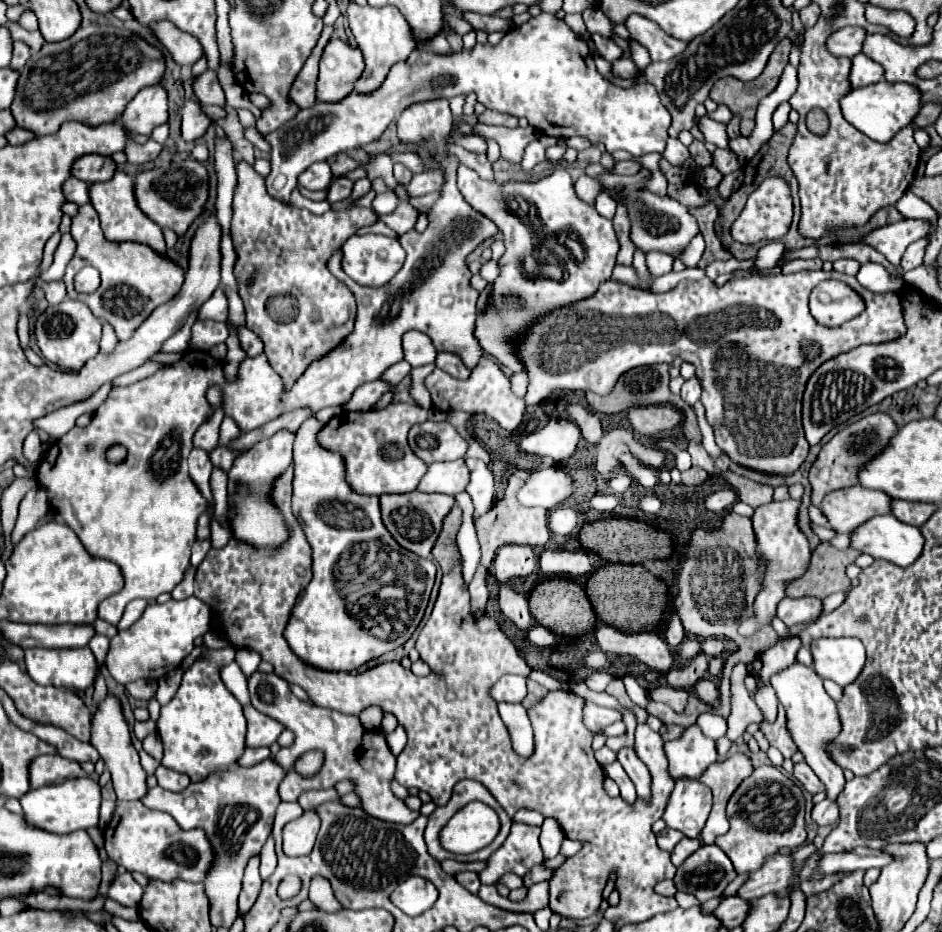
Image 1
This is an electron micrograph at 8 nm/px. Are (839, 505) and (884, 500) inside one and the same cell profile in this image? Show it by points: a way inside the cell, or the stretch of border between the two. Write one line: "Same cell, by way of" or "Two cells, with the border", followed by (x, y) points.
Same cell, by way of (861, 498)

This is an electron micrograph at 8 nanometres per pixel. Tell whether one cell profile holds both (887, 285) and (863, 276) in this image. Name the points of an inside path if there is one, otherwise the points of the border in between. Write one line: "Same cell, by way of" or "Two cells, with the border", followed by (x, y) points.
Same cell, by way of (875, 283)

